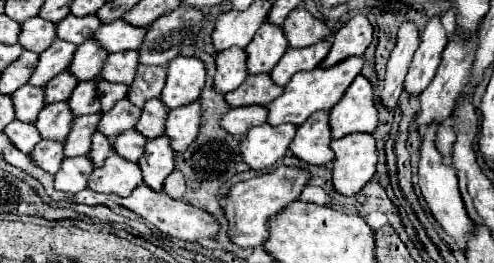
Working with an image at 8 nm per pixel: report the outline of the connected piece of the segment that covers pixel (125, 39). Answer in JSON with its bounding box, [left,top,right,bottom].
[94,20,146,52]

